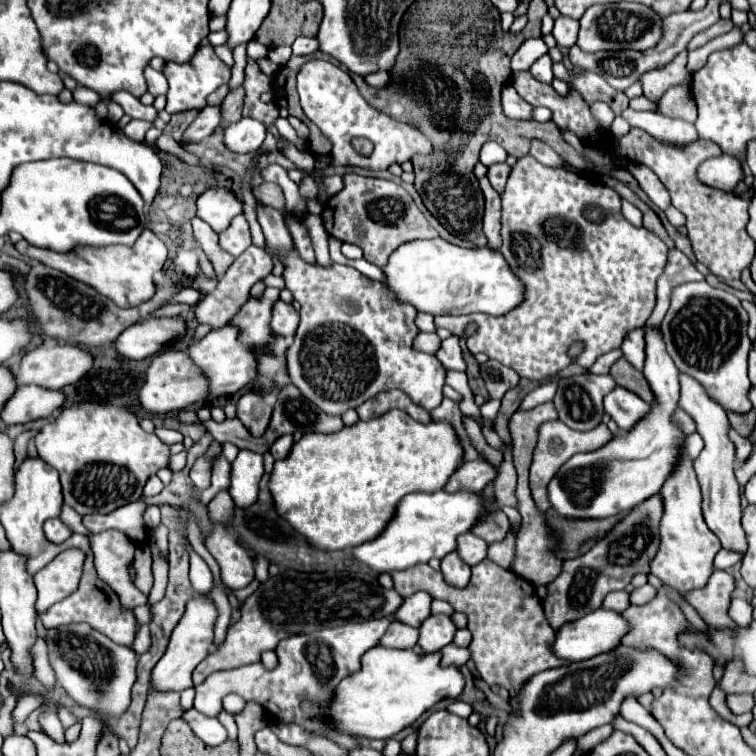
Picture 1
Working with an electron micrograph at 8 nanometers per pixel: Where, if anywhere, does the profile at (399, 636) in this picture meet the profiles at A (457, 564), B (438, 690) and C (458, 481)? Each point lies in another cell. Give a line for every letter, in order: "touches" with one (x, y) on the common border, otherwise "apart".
A: apart
B: touches (396, 648)
C: apart

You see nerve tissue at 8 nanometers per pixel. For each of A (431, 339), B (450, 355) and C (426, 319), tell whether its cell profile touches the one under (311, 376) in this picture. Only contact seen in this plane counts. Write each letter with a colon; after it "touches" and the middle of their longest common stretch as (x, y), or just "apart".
A: touches (419, 350)
B: touches (440, 362)
C: touches (415, 324)

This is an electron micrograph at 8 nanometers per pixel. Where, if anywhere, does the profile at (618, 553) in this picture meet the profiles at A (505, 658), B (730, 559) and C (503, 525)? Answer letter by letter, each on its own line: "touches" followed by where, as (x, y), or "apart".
A: touches (546, 618)
B: apart
C: apart

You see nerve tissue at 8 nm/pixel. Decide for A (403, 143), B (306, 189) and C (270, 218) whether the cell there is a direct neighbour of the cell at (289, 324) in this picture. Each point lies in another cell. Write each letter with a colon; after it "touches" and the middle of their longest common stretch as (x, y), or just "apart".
A: apart
B: apart
C: apart

